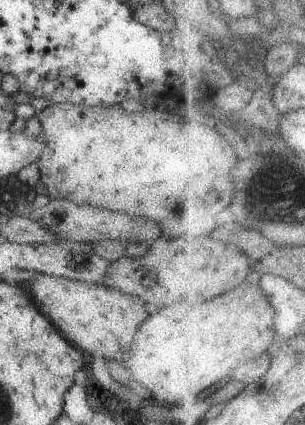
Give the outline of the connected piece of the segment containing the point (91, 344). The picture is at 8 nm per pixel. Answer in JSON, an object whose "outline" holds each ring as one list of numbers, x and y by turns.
{"outline":[[38,273,33,281,27,281,24,286,40,312,57,323,55,327,65,339,69,339,71,345,91,355,105,359,109,357,119,363,130,356,136,333,151,314,147,312,143,300,112,290,101,283,80,282]]}

